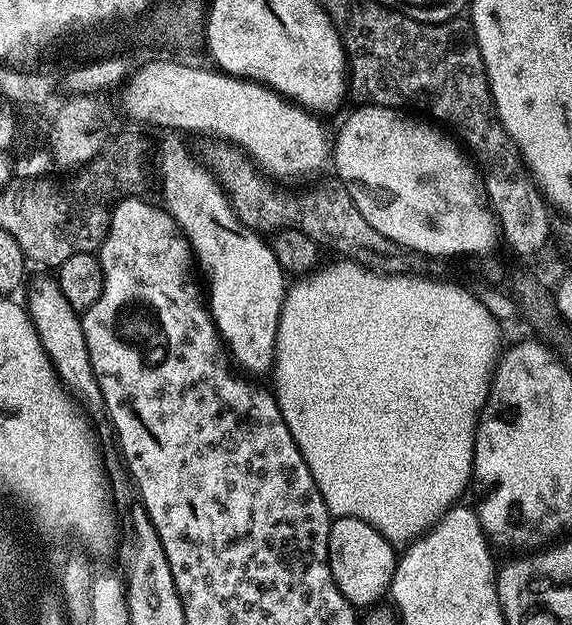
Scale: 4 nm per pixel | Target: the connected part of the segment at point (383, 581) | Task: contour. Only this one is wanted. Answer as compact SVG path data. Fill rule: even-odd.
M351 516L336 517L332 520L327 558L338 590L355 608L370 608L378 604L375 602L382 596L385 597L388 594L395 574L397 551L390 541L385 540L364 520L353 519Z

